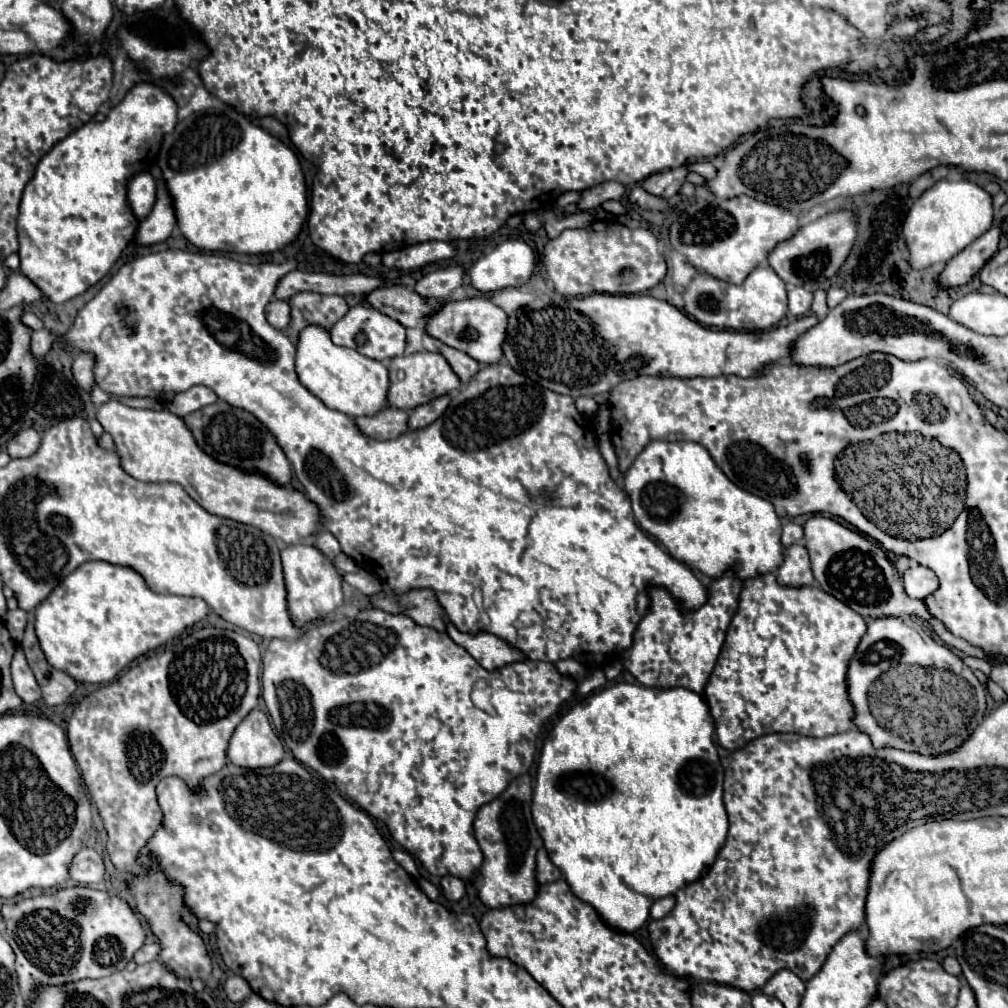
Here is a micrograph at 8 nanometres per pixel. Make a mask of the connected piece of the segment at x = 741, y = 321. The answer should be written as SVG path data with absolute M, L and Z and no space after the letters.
M759 266L739 286L715 280L709 274L699 272L691 280L687 292L683 294L683 300L685 300L685 312L691 318L707 326L727 328L727 330L745 330L745 332L767 330L779 324L779 320L787 312L785 284L771 266Z

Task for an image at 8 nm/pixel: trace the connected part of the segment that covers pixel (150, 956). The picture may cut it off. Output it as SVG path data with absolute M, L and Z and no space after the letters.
M143 944L141 950L137 950L137 954L133 956L133 962L135 962L135 964L153 962L153 960L157 958L157 952L159 952L159 946L157 946L157 944Z

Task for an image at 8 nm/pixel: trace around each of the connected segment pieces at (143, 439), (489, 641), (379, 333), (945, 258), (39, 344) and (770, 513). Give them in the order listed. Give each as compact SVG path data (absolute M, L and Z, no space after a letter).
M109 400L99 406L97 420L113 436L123 468L137 480L177 482L207 512L251 524L285 544L313 540L321 530L317 506L309 502L305 492L277 486L277 482L269 482L269 478L261 478L261 474L245 474L245 470L217 462L197 446L185 422L169 410L135 410L117 400Z
M449 622L447 634L453 638L453 642L457 642L459 646L465 646L465 650L469 650L469 654L487 670L501 668L509 662L525 660L525 654L521 654L519 650L509 646L505 640L501 640L495 634L489 634L485 630L479 630L477 634L465 634Z
M357 304L353 306L333 328L331 328L331 340L333 344L337 346L347 346L347 348L353 348L357 350L359 354L367 356L367 358L373 358L373 360L391 360L391 358L397 358L397 356L403 356L405 354L405 328L385 316L383 312L367 306L367 304Z
M939 180L913 202L905 216L903 234L909 248L909 266L913 266L913 270L925 270L937 262L949 262L985 234L991 224L991 196L981 186L971 184L969 180Z
M35 330L31 332L31 354L39 359L41 356L45 356L51 348L51 342L53 342L53 336L49 334L49 330Z
M651 442L637 458L635 462L631 464L631 468L627 470L625 474L625 492L629 494L631 498L631 506L633 506L633 514L635 514L635 520L637 524L641 526L641 530L645 530L651 538L655 538L657 542L661 542L667 552L677 558L679 562L683 562L685 566L709 576L711 580L713 578L721 578L721 574L725 574L725 570L729 570L729 566L737 566L737 574L741 574L741 580L747 580L747 578L757 578L761 574L767 574L767 572L775 572L781 562L783 562L783 546L781 546L781 520L779 516L775 514L775 508L769 500L763 500L747 490L741 490L737 488L723 472L721 468L713 462L713 458L709 456L709 452L701 446L701 444L695 444L695 442Z

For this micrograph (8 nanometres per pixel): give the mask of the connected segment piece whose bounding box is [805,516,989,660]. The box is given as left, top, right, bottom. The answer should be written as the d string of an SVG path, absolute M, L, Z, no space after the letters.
M813 516L807 520L805 524L805 546L809 550L811 556L811 568L813 568L813 576L819 584L821 590L829 592L831 596L835 596L837 600L841 600L843 604L847 604L851 610L855 610L857 614L861 614L863 618L883 618L883 616L919 616L923 620L927 620L933 630L939 634L939 638L953 646L955 650L967 654L967 656L975 656L975 658L987 658L987 654L981 648L969 646L963 638L957 638L953 634L949 634L945 630L945 626L937 620L933 620L927 610L925 604L921 600L911 600L905 594L901 576L897 574L893 562L887 558L887 554L879 548L877 542L871 542L869 538L865 538L863 534L841 526L839 522L825 518L825 516Z

